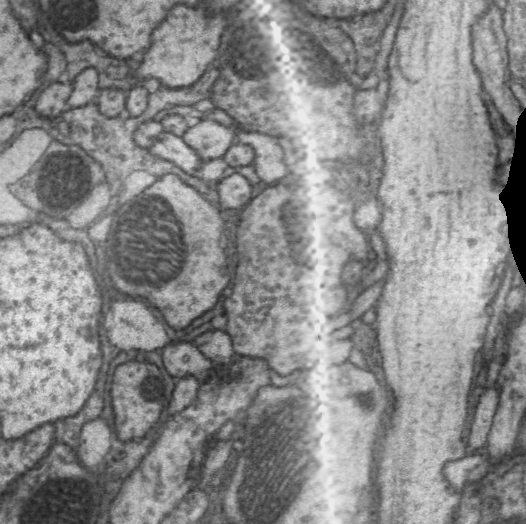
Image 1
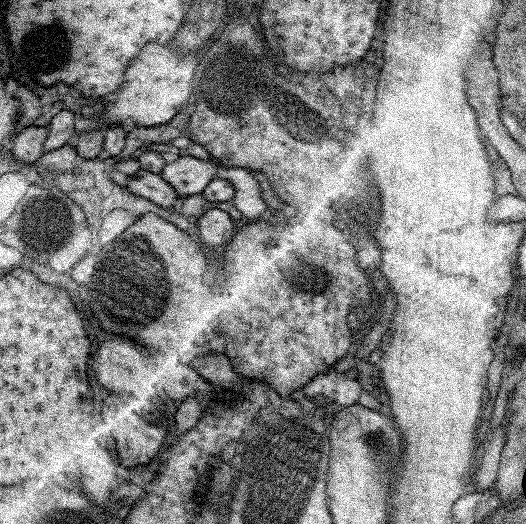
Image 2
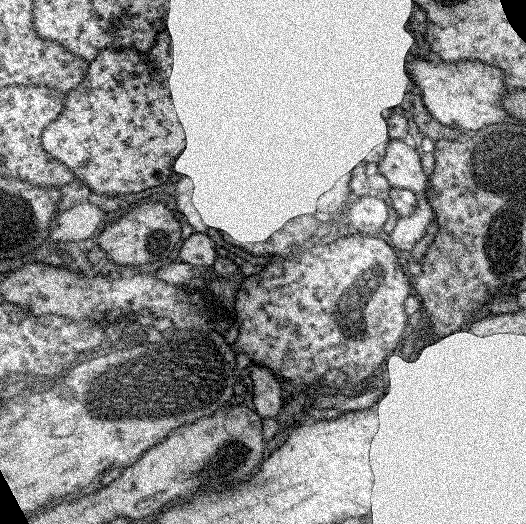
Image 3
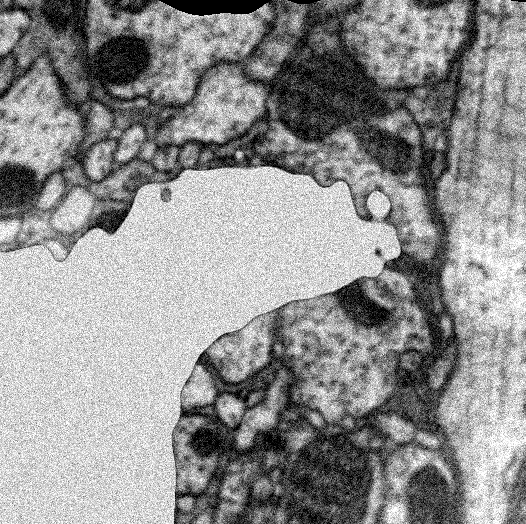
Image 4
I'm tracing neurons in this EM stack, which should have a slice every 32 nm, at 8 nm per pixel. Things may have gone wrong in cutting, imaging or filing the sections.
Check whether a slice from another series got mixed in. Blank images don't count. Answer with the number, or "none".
none

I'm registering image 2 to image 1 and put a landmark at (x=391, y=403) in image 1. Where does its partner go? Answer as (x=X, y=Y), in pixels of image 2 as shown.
(x=399, y=443)

